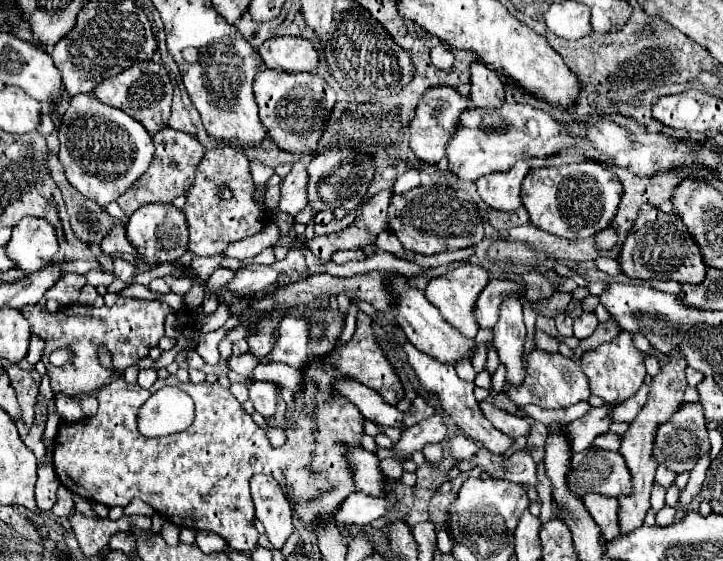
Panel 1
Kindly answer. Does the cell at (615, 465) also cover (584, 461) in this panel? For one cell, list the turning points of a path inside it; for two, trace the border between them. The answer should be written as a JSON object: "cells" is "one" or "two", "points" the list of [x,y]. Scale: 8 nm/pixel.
{"cells":"one","points":[[600,463]]}

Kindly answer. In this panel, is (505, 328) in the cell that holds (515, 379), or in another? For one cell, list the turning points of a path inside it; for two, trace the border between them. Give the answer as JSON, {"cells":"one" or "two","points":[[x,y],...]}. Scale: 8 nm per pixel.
{"cells":"one","points":[[510,352]]}

